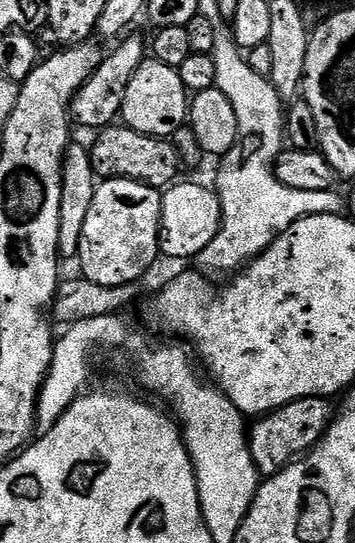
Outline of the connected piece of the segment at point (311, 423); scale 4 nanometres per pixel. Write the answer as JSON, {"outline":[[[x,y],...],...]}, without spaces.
{"outline":[[[315,395],[314,397],[302,397],[277,411],[270,411],[266,415],[259,416],[256,423],[251,424],[248,431],[248,448],[250,457],[254,457],[254,465],[260,470],[261,476],[277,475],[282,468],[289,463],[295,463],[301,455],[307,455],[317,441],[328,431],[334,418],[334,403],[331,398]]]}

